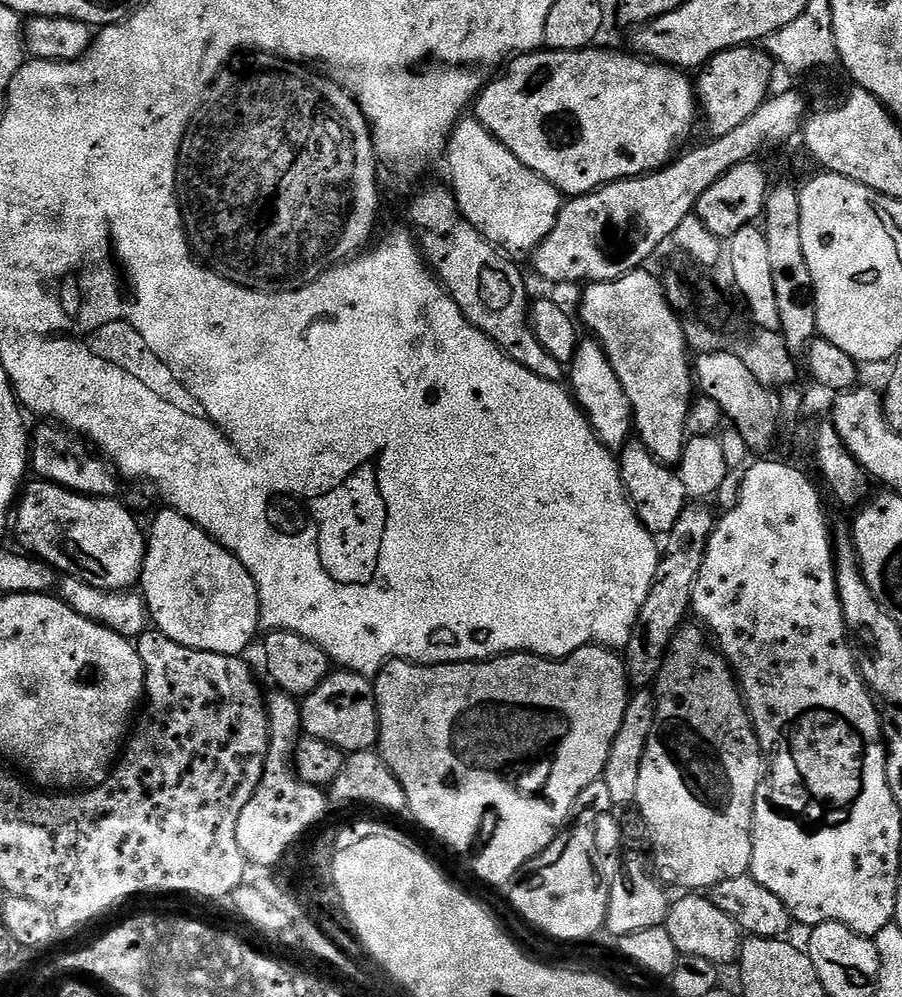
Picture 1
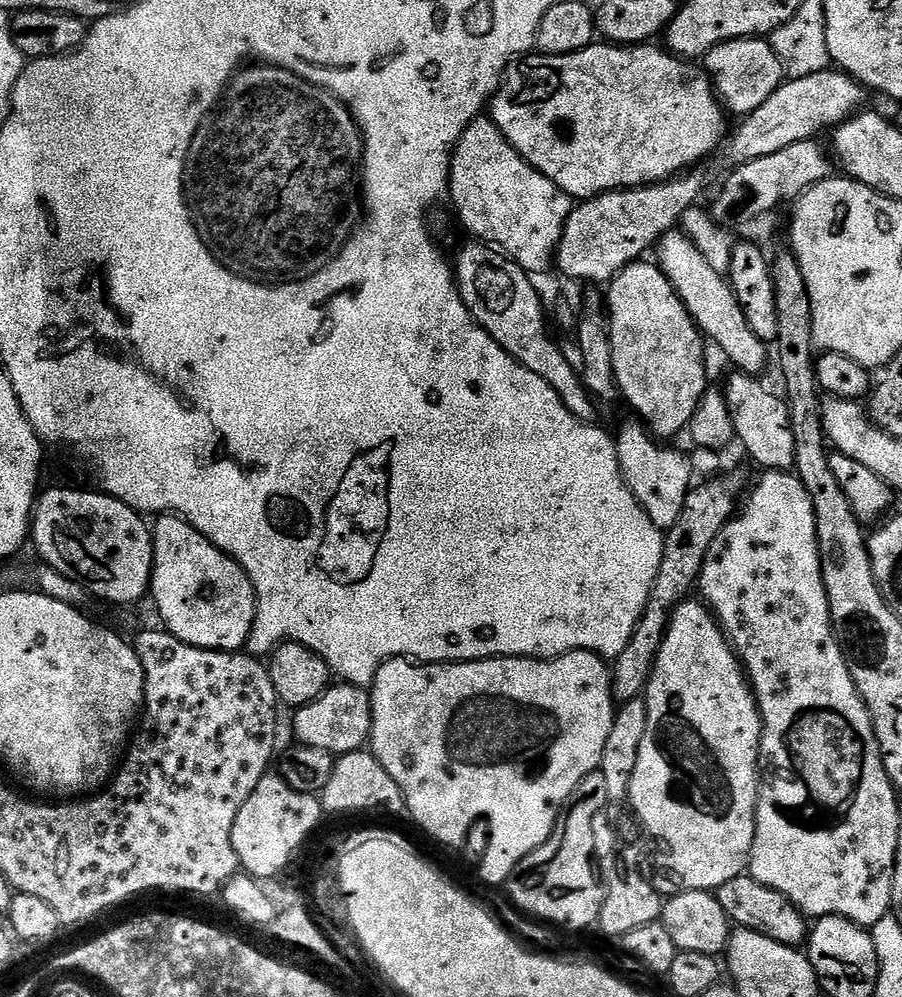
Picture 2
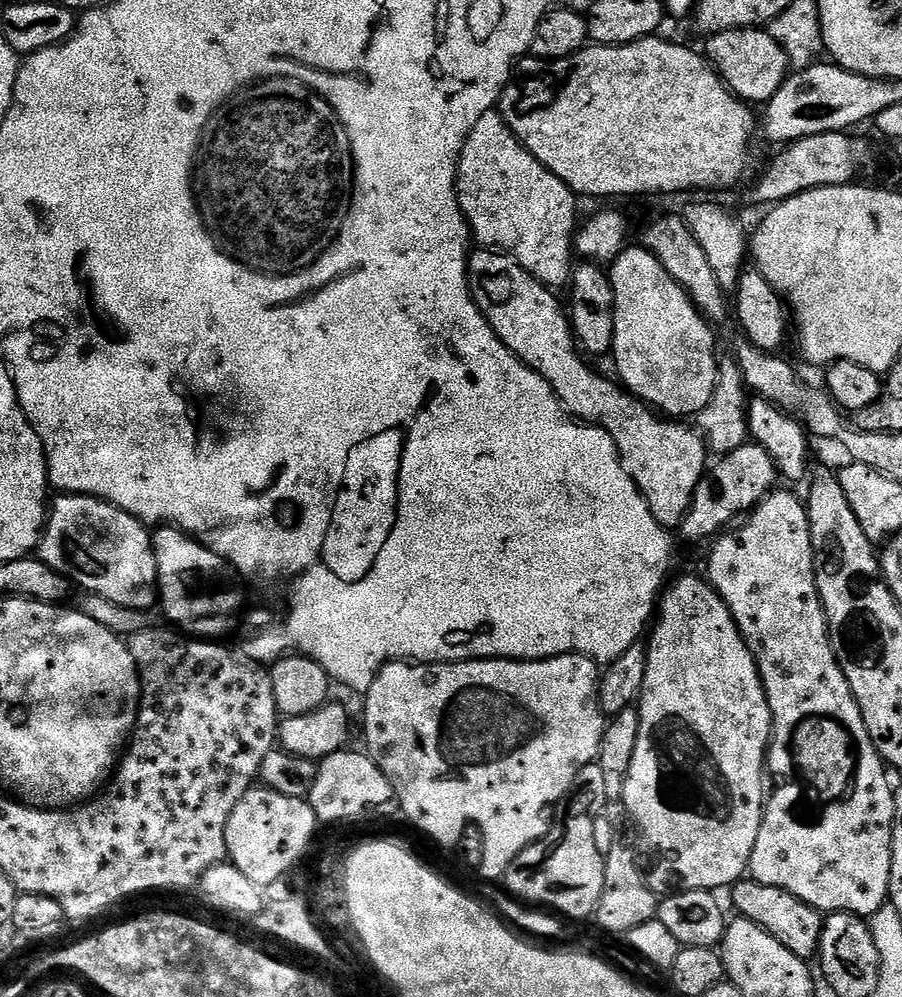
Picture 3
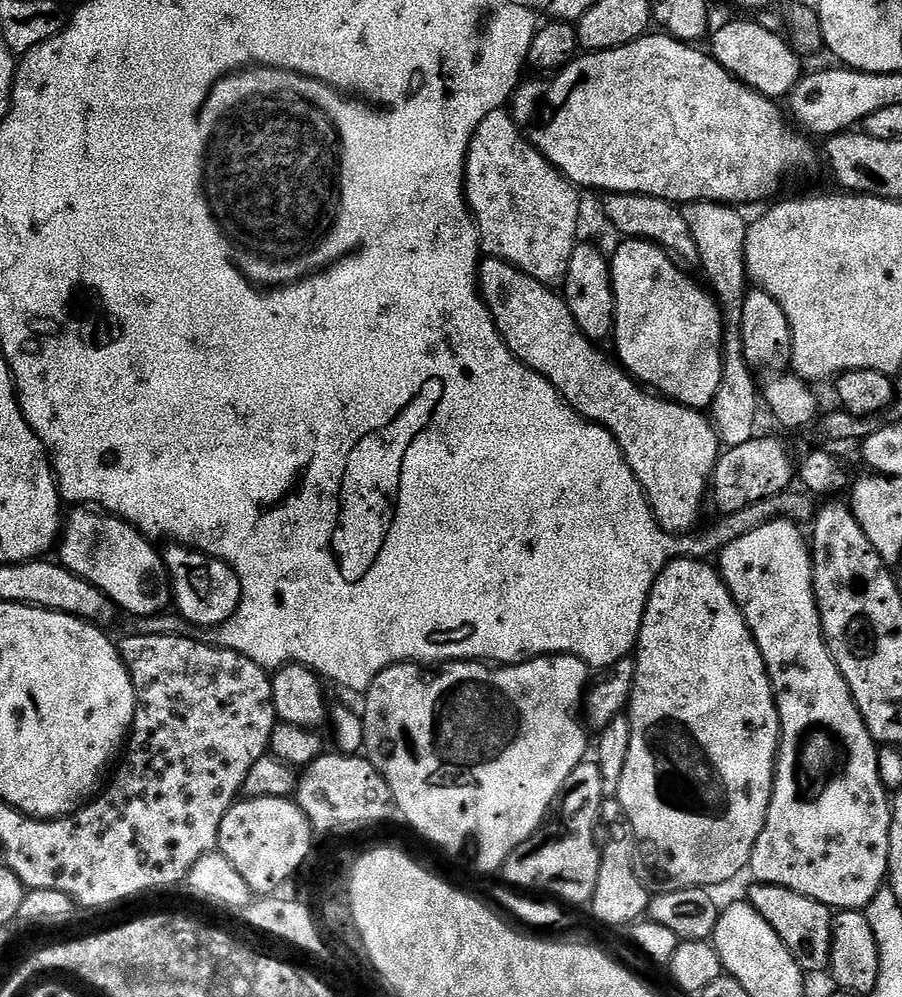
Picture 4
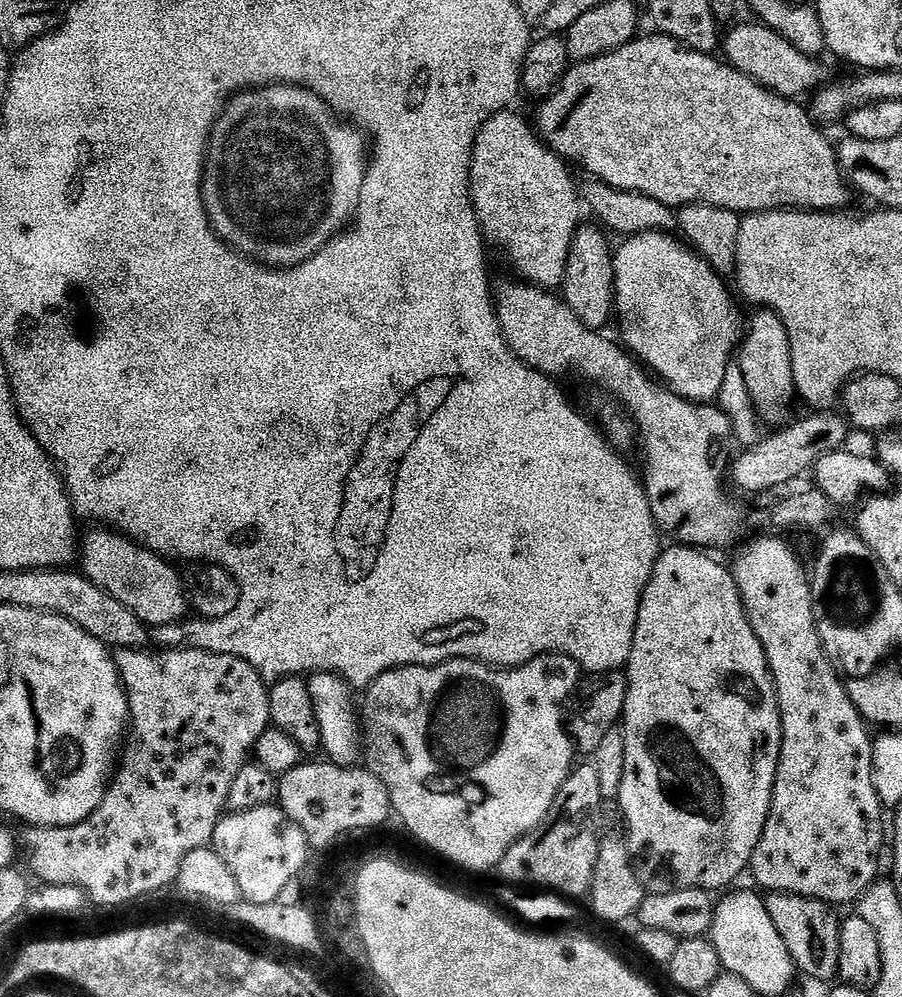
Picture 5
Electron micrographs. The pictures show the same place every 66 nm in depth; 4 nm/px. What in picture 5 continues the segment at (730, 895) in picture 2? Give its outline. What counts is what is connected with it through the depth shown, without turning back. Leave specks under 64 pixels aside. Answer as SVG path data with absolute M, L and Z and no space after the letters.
M786 892L771 893L764 905L774 922L790 958L796 963L797 973L809 976L812 980L835 981L840 975L838 970L838 938L840 937L841 917L835 916L833 905L823 900L811 900L809 896L790 896Z

